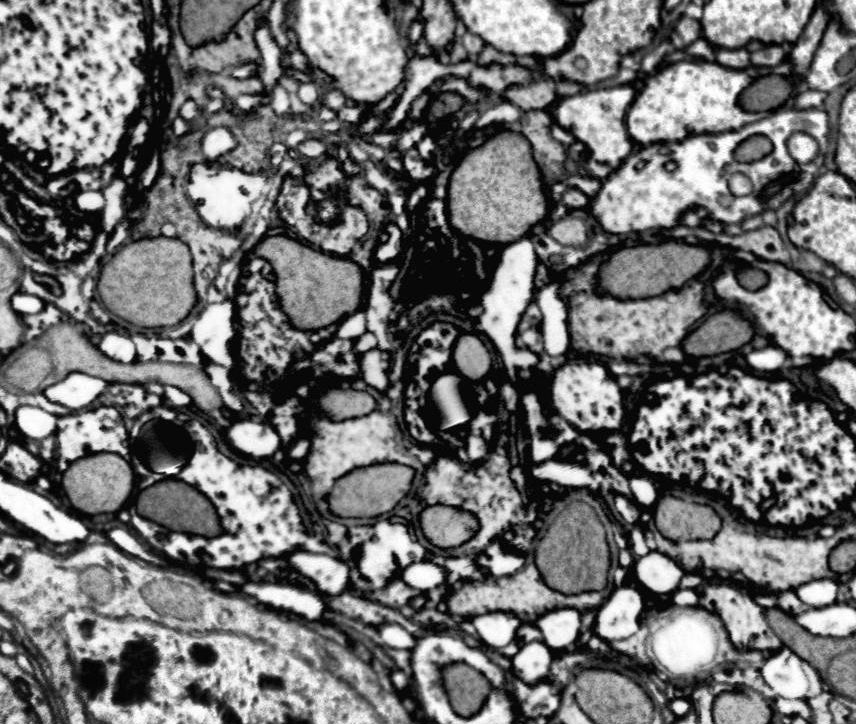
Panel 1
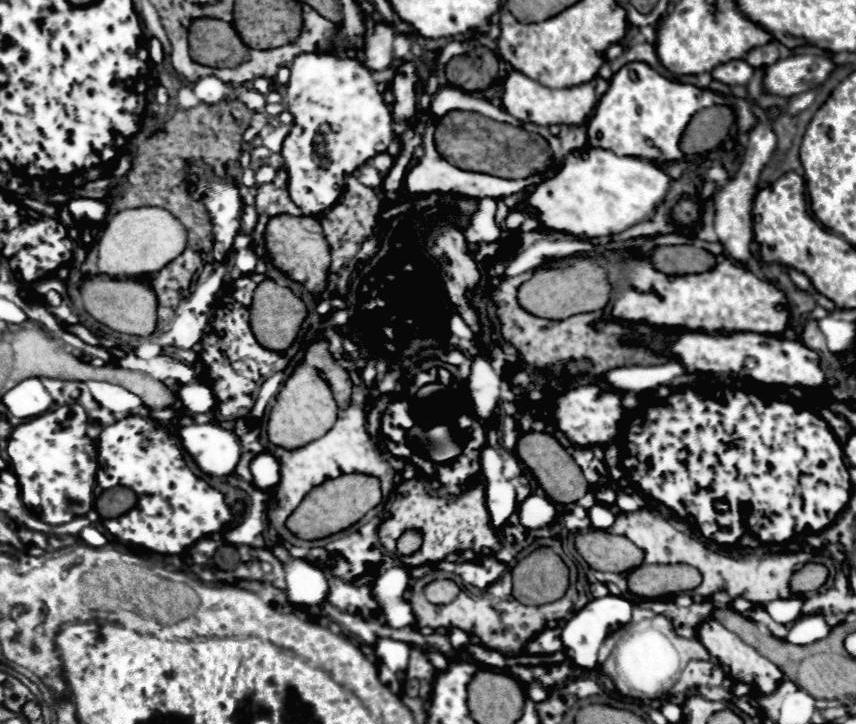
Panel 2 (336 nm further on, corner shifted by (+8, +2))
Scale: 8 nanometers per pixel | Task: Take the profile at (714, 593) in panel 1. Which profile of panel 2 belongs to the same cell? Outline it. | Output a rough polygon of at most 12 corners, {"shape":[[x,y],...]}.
{"shape":[[714,617],[698,627],[700,643],[736,681],[772,693],[782,671]]}

